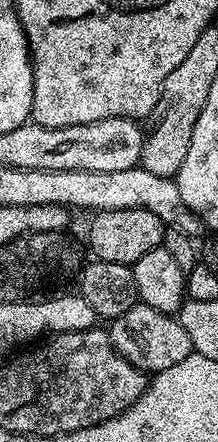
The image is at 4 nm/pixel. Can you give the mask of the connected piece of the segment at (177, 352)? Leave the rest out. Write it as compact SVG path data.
M140 301L127 309L127 313L112 320L107 330L114 349L131 365L135 365L135 369L146 373L171 369L171 365L179 365L183 357L194 354L191 337L187 334L187 329L183 329L180 318L159 313L159 309L151 309L151 305Z

